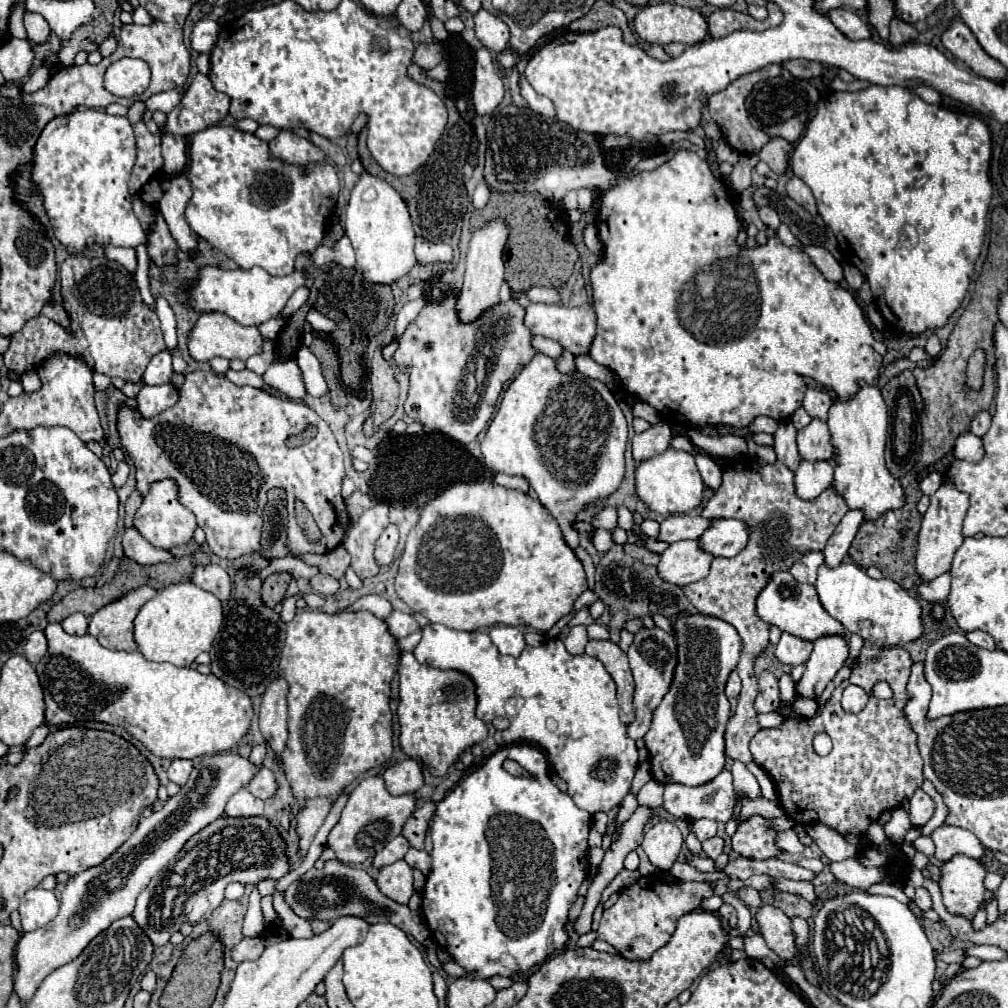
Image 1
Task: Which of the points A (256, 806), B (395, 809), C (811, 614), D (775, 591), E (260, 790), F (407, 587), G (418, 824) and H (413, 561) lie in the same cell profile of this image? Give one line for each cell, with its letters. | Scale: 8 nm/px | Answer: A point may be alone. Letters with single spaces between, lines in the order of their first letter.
A
B
C D
E
F H
G

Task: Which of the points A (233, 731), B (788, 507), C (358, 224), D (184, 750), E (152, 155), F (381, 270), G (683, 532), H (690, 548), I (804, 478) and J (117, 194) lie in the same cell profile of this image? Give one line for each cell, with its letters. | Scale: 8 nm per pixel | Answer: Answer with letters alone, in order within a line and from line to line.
A D
B
C F
E
G
H
I
J

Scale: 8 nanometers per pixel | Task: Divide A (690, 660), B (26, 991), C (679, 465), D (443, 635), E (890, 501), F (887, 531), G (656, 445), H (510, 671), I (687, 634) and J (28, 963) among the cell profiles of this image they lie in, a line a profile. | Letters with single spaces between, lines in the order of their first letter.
A I
B J
C
D H
E
F
G

